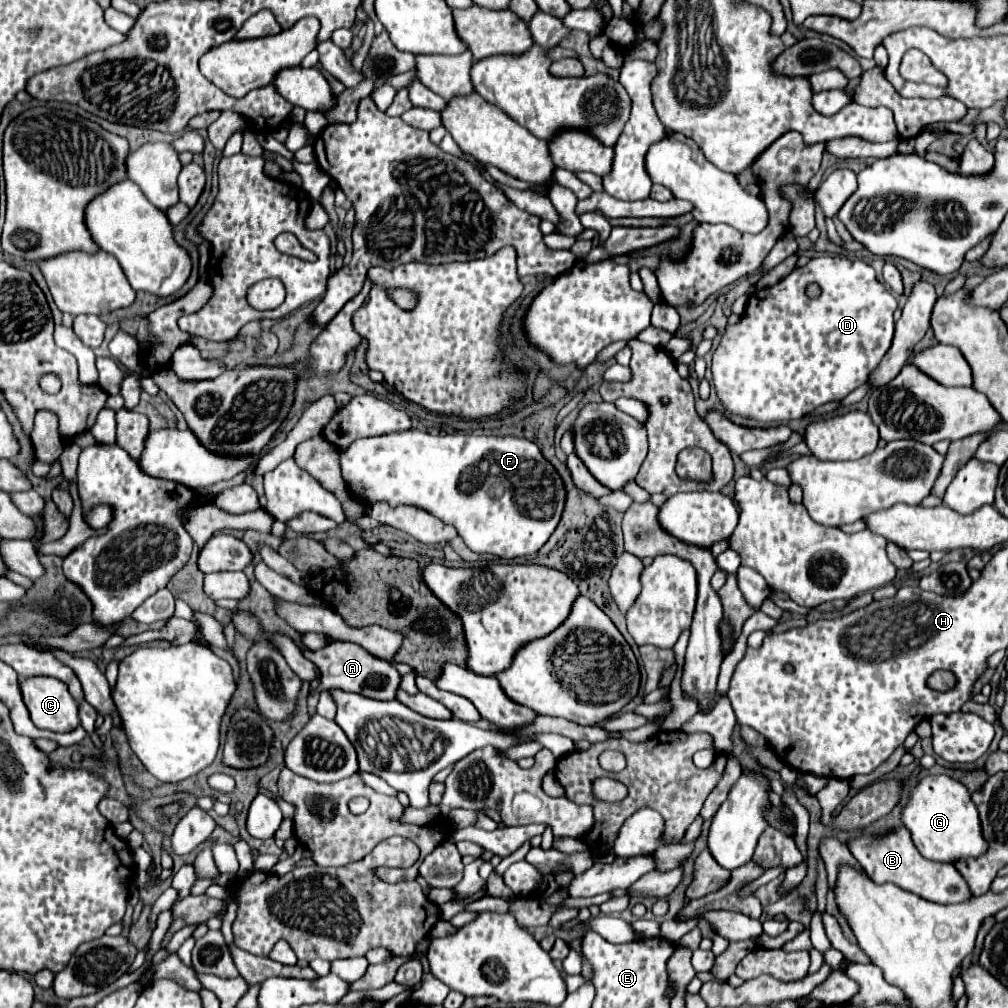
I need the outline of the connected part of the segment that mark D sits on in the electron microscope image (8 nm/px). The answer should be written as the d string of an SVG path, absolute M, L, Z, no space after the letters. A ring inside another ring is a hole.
M846 256L812 258L806 266L794 268L778 284L756 290L740 320L726 326L712 354L712 384L722 402L722 410L748 420L786 422L798 420L822 404L846 398L866 382L868 374L888 352L896 308L896 298L878 282L874 268L860 258ZM808 284L820 286L818 298L806 296Z

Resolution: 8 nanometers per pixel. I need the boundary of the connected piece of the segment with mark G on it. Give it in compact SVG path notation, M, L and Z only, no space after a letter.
M930 774L920 778L902 808L902 824L910 830L918 852L928 860L956 862L962 858L976 858L988 850L988 844L980 832L978 810L968 788L946 774Z

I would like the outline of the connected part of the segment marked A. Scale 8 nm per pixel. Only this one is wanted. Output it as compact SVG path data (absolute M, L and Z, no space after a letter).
M332 640L320 650L304 650L304 656L318 666L322 674L320 688L340 688L344 692L356 692L374 700L394 700L396 696L396 688L400 684L400 674L396 672L396 668L390 662L368 654L362 646L356 646L354 642Z

